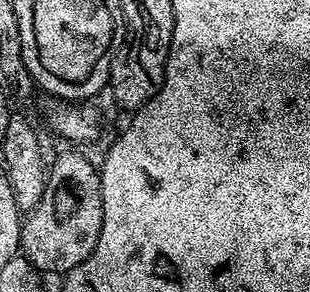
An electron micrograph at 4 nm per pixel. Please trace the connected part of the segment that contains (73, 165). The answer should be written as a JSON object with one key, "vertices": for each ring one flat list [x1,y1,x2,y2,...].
{"vertices":[[62,152,49,165,45,196,22,220,19,249,43,274,65,275,90,256,103,226,102,173,86,156]]}

